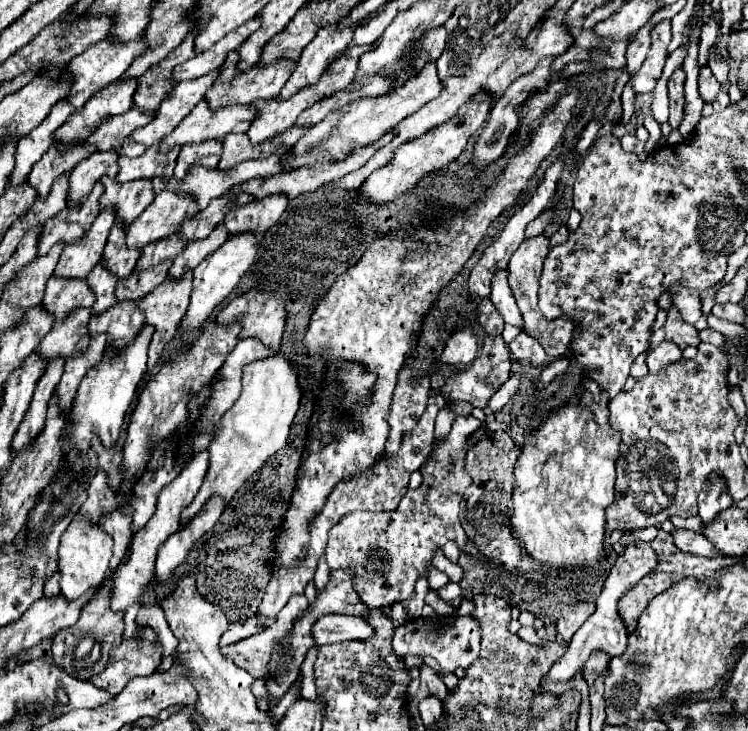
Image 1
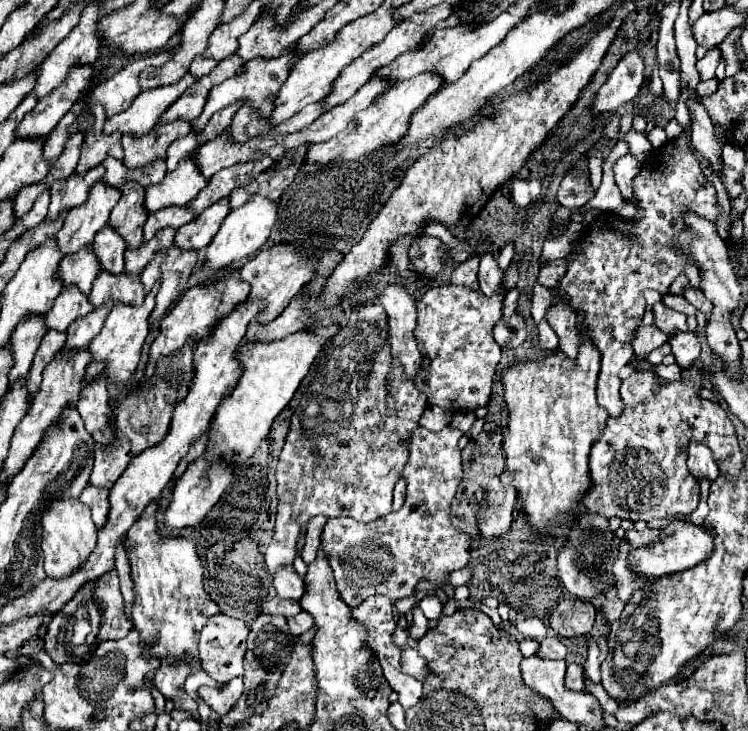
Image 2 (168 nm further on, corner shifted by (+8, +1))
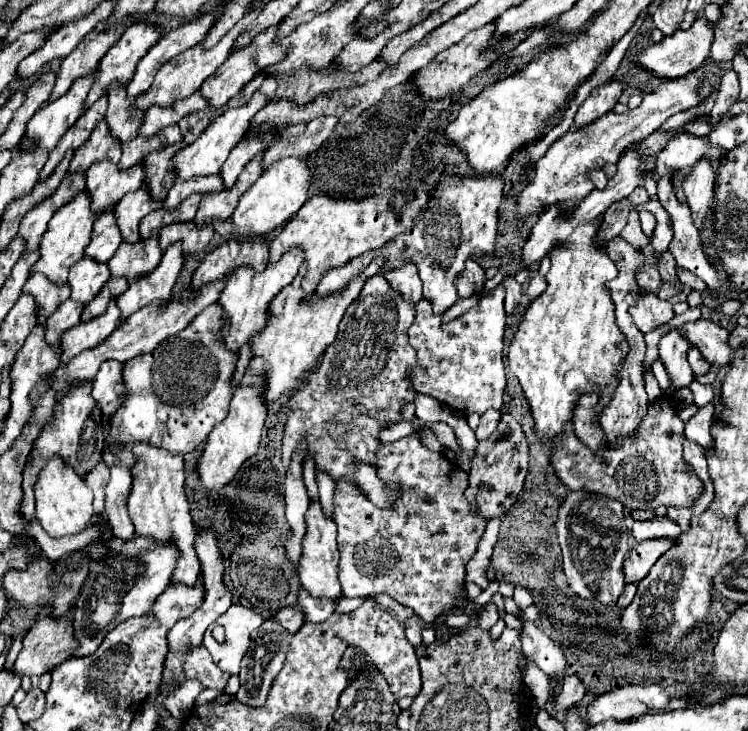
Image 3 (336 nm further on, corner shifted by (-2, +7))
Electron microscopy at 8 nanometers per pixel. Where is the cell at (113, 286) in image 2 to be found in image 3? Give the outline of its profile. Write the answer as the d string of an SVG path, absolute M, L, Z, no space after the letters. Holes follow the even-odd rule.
M155 231L155 239L151 243L127 243L123 241L107 263L113 277L125 277L129 281L151 273L161 261L163 249L159 247L159 231Z

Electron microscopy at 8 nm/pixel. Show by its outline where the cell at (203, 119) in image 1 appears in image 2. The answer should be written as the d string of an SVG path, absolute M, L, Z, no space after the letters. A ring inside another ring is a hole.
M293 49L277 59L251 59L245 63L245 71L239 73L237 77L229 77L229 81L223 81L221 85L215 85L207 97L207 103L203 107L203 113L191 121L191 131L193 133L201 133L201 129L205 127L205 123L209 121L209 117L223 109L225 105L231 105L233 101L239 101L243 99L245 103L249 103L255 113L259 113L261 117L269 117L271 111L273 111L273 99L279 91L279 87L285 83L285 79L289 77L289 71L293 67Z

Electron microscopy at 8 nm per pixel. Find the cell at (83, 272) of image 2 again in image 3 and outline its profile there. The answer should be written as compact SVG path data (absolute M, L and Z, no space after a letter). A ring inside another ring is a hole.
M111 207L107 215L97 217L91 233L91 243L87 245L85 255L97 259L99 263L107 263L121 245L121 241L123 237L119 235L119 227L115 227L115 207Z

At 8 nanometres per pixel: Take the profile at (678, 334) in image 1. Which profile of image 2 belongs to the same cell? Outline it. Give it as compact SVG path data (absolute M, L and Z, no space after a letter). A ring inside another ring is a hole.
M673 333L673 337L669 337L669 345L671 345L671 353L677 359L677 365L681 369L689 367L701 353L701 345L695 333Z

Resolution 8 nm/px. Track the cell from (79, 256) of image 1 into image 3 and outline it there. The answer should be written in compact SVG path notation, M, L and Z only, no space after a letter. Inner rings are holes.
M99 161L87 169L87 191L91 195L91 207L97 215L123 199L123 195L137 191L141 183L143 163L139 167L131 167L131 171L119 171L115 163Z

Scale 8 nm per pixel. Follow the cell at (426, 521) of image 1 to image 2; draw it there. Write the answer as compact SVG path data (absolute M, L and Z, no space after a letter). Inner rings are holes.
M447 425L439 433L433 433L425 427L417 427L413 431L411 447L409 447L411 455L401 473L403 479L407 481L407 497L399 511L393 511L371 523L353 521L351 517L327 519L323 533L321 533L321 551L329 557L329 565L333 569L337 589L349 607L357 607L361 605L361 601L365 601L365 597L373 597L373 595L385 595L385 597L391 597L393 601L409 597L421 579L429 579L437 587L441 587L447 581L445 579L447 573L467 565L467 547L469 547L467 539L469 537L457 531L449 521L449 505L463 477L461 449L459 449L461 435L463 431L451 425Z

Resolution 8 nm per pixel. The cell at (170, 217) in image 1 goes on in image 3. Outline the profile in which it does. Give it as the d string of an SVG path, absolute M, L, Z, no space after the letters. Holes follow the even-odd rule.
M255 91L255 95L249 99L249 103L237 107L237 109L229 109L227 113L219 115L219 119L213 119L211 125L207 127L207 131L203 131L203 135L199 135L199 139L193 143L193 145L187 145L183 147L175 159L173 159L173 167L175 167L175 173L177 173L177 179L185 181L185 179L191 179L191 177L197 177L197 175L215 175L219 173L221 165L225 163L229 151L243 139L245 131L251 127L251 119L255 117L255 113L267 103L267 95L263 95L261 91Z

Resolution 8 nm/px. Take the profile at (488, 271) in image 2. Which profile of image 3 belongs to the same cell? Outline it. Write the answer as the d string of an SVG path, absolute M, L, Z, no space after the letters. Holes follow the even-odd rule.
M449 165L443 169L439 181L435 183L431 195L431 201L427 203L427 207L419 213L419 217L415 219L415 225L405 231L403 235L397 237L397 241L389 240L381 251L371 251L365 253L361 257L353 259L353 265L347 263L345 267L339 269L331 269L319 283L315 295L317 297L325 297L329 293L337 293L341 291L353 277L357 277L359 269L363 271L369 261L373 259L373 255L383 255L387 259L385 269L381 269L381 273L385 273L387 269L399 267L407 261L413 261L419 269L419 277L423 283L423 299L429 299L435 315L441 315L445 309L449 309L455 301L459 299L457 289L454 285L456 277L464 270L466 260L479 251L479 255L483 253L493 253L495 249L495 237L497 237L497 209L501 205L503 199L503 177L501 175L487 175L487 177L477 177L477 175L461 175L457 171L457 167ZM429 235L429 239L427 239ZM451 237L459 237L465 243L460 244L455 257L449 267L445 267L446 273L433 273L433 261L437 257L443 257L449 253L449 239ZM357 263L357 269L355 269ZM351 269L351 271L349 271Z

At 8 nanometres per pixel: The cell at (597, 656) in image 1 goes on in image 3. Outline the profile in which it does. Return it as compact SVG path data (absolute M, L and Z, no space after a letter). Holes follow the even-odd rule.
M569 675L561 683L561 691L553 697L553 709L555 711L563 711L563 709L579 703L585 697L585 693L587 693L585 685L575 675Z

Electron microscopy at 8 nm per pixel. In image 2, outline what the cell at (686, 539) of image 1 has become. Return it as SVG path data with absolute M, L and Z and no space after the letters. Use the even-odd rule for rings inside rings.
M647 527L645 531L635 531L635 529L627 531L627 541L633 543L635 549L637 547L647 547L649 543L659 541L659 537L661 537L661 529L651 529L651 527Z

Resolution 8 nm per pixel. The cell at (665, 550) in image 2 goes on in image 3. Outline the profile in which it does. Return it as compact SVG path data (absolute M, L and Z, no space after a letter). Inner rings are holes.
M649 539L643 543L637 543L635 549L631 549L629 557L623 563L623 577L627 583L639 583L645 579L649 569L655 565L655 561L673 545L671 539Z

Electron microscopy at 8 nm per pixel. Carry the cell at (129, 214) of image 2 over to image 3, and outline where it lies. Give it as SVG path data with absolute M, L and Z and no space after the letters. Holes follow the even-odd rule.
M175 143L163 151L153 151L145 159L145 185L149 187L149 193L157 201L165 201L167 191L175 183L175 171L171 171L171 155L185 147L183 143Z

